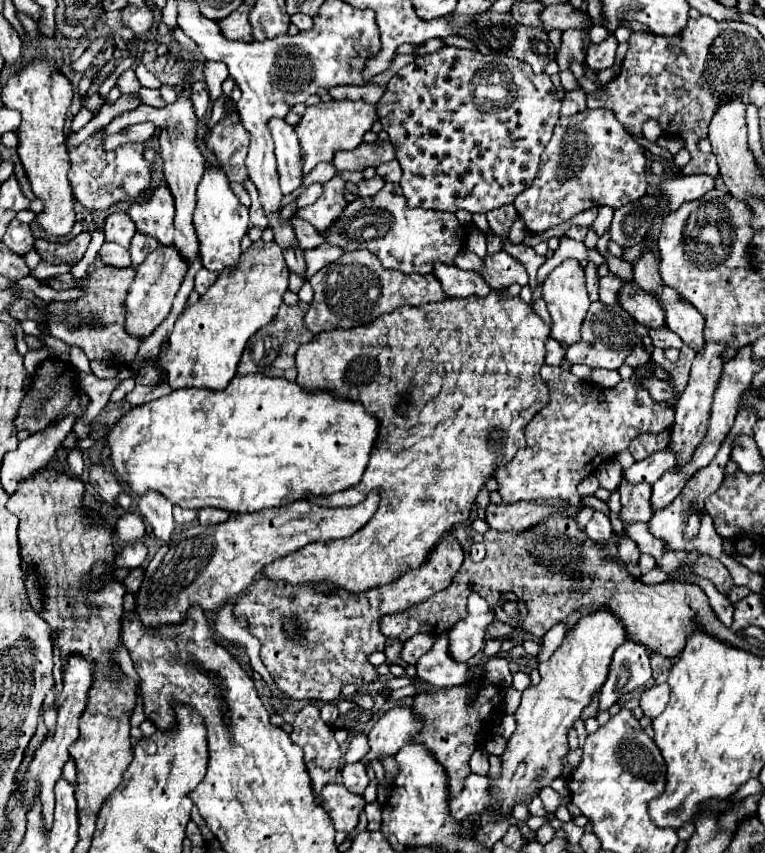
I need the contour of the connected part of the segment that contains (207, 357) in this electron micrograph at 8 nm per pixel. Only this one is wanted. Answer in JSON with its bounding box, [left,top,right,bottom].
[163,239,289,389]

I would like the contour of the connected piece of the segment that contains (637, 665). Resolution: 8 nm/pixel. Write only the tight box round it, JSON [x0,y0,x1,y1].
[599,641,651,713]

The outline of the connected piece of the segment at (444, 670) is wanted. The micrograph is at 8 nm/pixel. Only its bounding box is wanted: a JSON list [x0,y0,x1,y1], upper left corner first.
[417,633,469,687]

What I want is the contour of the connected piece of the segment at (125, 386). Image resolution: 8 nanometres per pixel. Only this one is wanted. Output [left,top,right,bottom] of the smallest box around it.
[110,377,136,402]

